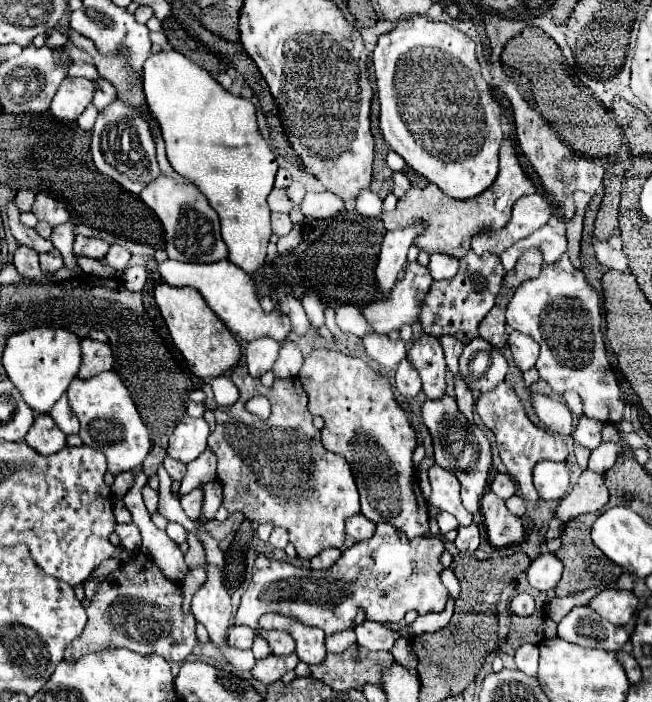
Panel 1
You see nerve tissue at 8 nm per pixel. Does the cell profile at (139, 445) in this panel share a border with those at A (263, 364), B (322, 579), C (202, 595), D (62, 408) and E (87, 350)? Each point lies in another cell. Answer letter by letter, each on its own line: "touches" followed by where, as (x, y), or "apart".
A: apart
B: apart
C: apart
D: touches (73, 412)
E: touches (94, 375)

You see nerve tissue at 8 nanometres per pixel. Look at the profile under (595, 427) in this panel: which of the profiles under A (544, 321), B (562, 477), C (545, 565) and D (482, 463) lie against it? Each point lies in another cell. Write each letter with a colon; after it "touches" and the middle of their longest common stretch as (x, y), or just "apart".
A: touches (595, 419)
B: apart
C: apart
D: apart

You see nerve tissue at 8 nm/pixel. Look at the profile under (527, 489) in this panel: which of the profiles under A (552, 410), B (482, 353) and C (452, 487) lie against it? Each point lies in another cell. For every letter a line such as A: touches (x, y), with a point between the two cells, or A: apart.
A: touches (555, 433)
B: touches (490, 390)
C: apart

